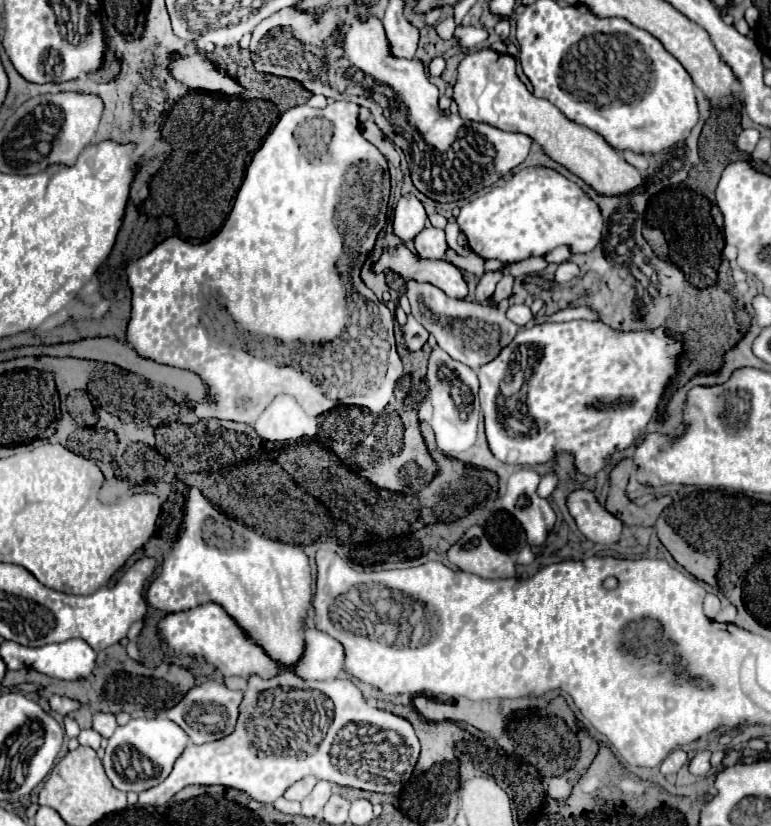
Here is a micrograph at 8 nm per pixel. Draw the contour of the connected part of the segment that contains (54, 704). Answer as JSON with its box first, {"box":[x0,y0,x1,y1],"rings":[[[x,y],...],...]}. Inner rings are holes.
{"box":[49,694,81,716],"rings":[[[51,694],[49,704],[51,704],[51,708],[53,708],[55,712],[59,712],[61,716],[67,716],[69,712],[73,712],[73,710],[81,708],[81,704],[79,704],[79,702],[75,702],[75,700],[67,698],[67,696],[57,696],[57,694]]]}

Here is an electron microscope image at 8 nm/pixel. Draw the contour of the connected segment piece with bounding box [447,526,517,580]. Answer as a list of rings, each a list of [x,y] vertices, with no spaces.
[[[471,526],[463,538],[447,550],[447,556],[459,570],[481,578],[503,580],[517,576],[515,562],[509,558],[509,554],[493,548],[479,526]]]

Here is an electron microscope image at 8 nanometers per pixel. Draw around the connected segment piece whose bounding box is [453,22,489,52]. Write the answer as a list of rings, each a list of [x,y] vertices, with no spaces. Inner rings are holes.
[[[459,22],[459,26],[455,28],[455,34],[453,34],[455,38],[457,38],[457,44],[459,44],[459,48],[463,50],[463,52],[467,52],[469,48],[473,48],[473,46],[477,46],[477,44],[481,44],[483,40],[487,40],[487,30],[483,30],[483,28],[465,28],[465,26],[461,26],[461,22]]]

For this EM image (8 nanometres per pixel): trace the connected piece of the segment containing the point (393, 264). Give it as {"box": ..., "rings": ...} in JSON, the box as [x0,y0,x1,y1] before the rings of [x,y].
{"box":[373,246,469,298],"rings":[[[407,246],[395,248],[395,254],[383,252],[379,262],[373,266],[375,272],[387,272],[393,270],[401,274],[403,278],[413,278],[421,282],[429,282],[437,288],[441,288],[449,298],[467,298],[469,286],[463,280],[463,274],[457,266],[445,262],[445,260],[425,260],[413,256]]]}

